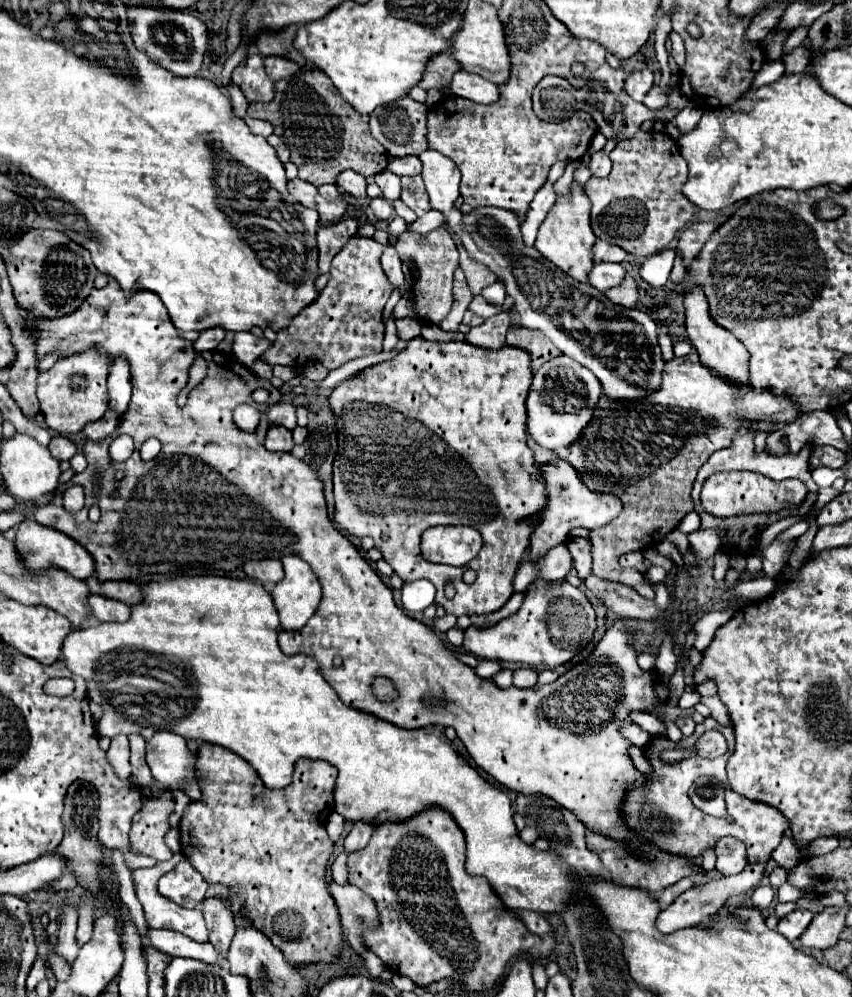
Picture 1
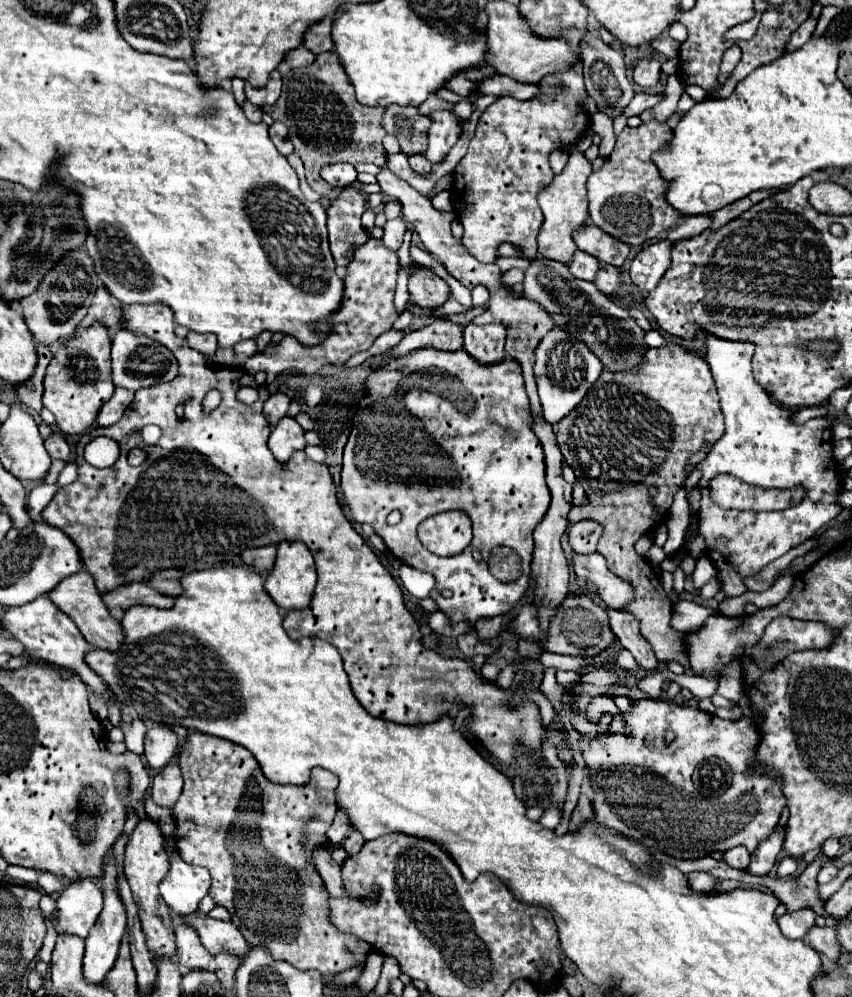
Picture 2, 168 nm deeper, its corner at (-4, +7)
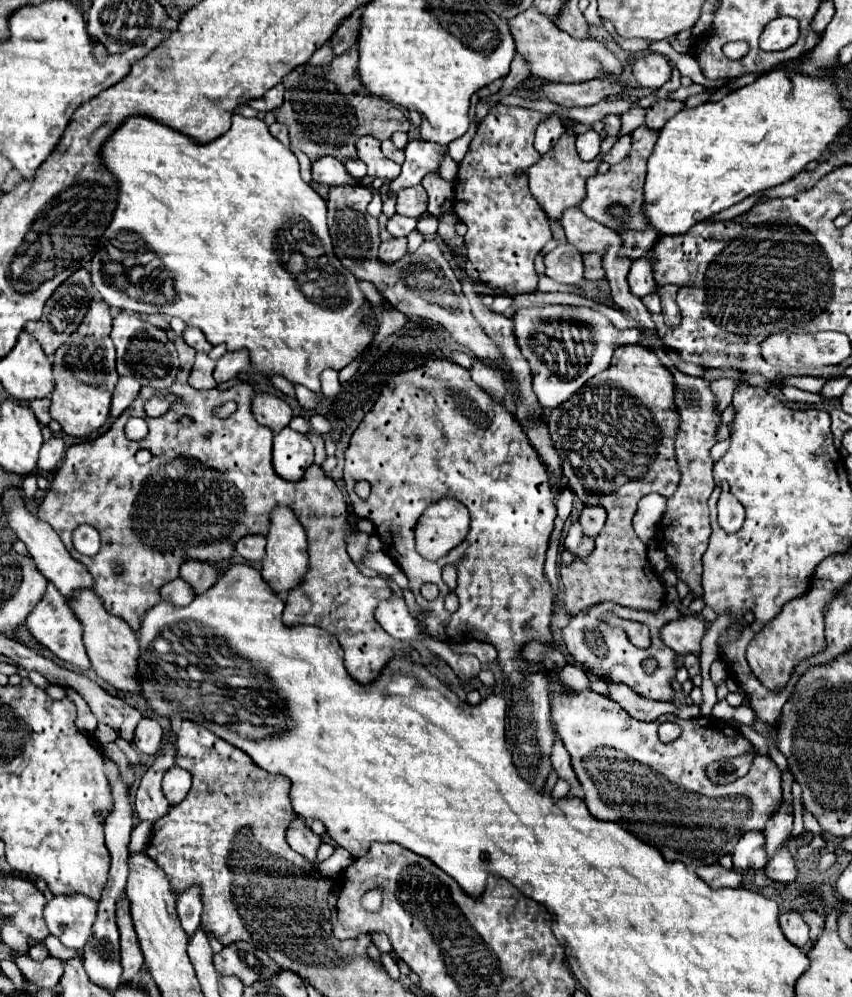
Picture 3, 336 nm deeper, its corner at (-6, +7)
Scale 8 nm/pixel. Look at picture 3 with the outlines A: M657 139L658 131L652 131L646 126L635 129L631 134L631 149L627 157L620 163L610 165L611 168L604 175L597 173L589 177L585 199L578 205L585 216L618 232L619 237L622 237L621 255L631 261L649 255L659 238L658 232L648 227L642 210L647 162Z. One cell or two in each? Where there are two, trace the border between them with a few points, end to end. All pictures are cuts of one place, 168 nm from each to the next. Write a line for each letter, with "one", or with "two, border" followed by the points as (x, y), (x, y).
A: two, border (648, 227), (637, 231), (624, 230), (618, 232)

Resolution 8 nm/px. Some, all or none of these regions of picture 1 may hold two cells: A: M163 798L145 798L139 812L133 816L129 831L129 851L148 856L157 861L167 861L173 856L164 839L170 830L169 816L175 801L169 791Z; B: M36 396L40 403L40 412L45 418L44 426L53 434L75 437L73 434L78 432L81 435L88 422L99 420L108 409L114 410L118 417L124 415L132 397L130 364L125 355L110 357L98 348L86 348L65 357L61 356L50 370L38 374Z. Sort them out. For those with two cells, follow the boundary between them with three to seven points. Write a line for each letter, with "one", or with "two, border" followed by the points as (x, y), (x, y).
A: one
B: two, border (112, 357), (106, 378), (108, 406), (110, 408)

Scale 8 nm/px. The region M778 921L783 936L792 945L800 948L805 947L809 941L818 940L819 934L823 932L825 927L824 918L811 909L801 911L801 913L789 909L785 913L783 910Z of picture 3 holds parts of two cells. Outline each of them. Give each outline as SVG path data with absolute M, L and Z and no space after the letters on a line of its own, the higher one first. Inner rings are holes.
M787 909L785 913L785 910L783 910L781 911L780 917L778 917L778 921L783 936L792 945L803 948L809 943L809 927L807 922L802 919L800 912Z
M811 909L801 911L800 915L802 919L807 922L809 927L810 941L813 942L818 940L819 934L823 932L825 927L824 918L821 917L819 913L815 913L815 911Z

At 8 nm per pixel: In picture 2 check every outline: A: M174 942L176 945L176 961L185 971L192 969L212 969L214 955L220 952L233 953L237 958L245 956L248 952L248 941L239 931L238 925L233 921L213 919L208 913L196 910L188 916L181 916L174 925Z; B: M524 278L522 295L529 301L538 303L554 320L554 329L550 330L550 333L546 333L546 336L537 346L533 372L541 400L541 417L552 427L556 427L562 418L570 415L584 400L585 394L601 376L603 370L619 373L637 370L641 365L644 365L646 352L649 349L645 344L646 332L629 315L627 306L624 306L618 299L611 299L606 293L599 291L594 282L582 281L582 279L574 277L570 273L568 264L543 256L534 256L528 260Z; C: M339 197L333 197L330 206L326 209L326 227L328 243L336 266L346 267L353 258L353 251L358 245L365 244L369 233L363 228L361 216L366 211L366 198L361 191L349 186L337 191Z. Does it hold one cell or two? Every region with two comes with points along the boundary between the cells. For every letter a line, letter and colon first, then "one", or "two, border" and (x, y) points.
A: two, border (178, 922), (190, 925), (196, 931), (202, 945), (213, 955)
B: two, border (554, 326), (563, 329), (572, 336), (579, 337), (596, 356), (604, 369)
C: one

